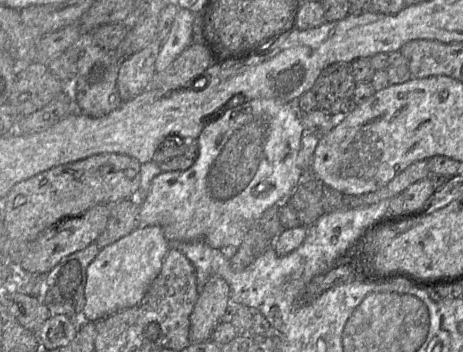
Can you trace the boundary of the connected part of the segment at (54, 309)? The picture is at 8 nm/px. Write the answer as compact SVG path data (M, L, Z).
M93 243L82 251L71 254L59 262L50 272L44 276L31 276L40 277L38 294L39 299L44 302L50 309L51 315L53 313L63 313L68 315L79 327L82 324L82 311L85 306L85 285L87 280L87 268L90 263L97 257L101 249Z

